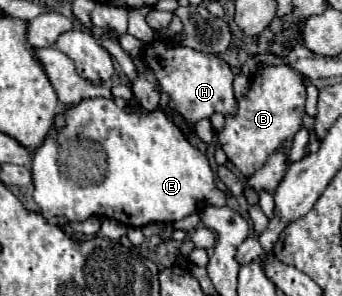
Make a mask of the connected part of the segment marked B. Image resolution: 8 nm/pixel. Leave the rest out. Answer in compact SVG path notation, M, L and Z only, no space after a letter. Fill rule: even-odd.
M277 65L277 67L267 67L267 69L261 69L259 71L261 75L255 77L251 81L251 89L249 89L249 95L245 99L239 101L239 113L231 119L227 119L227 125L225 129L219 133L219 143L225 151L225 155L229 157L229 161L245 175L245 177L251 177L265 161L267 157L285 143L287 139L287 147L291 145L293 141L293 135L299 131L301 127L301 115L305 113L305 85L301 81L301 77L289 67L289 65Z

